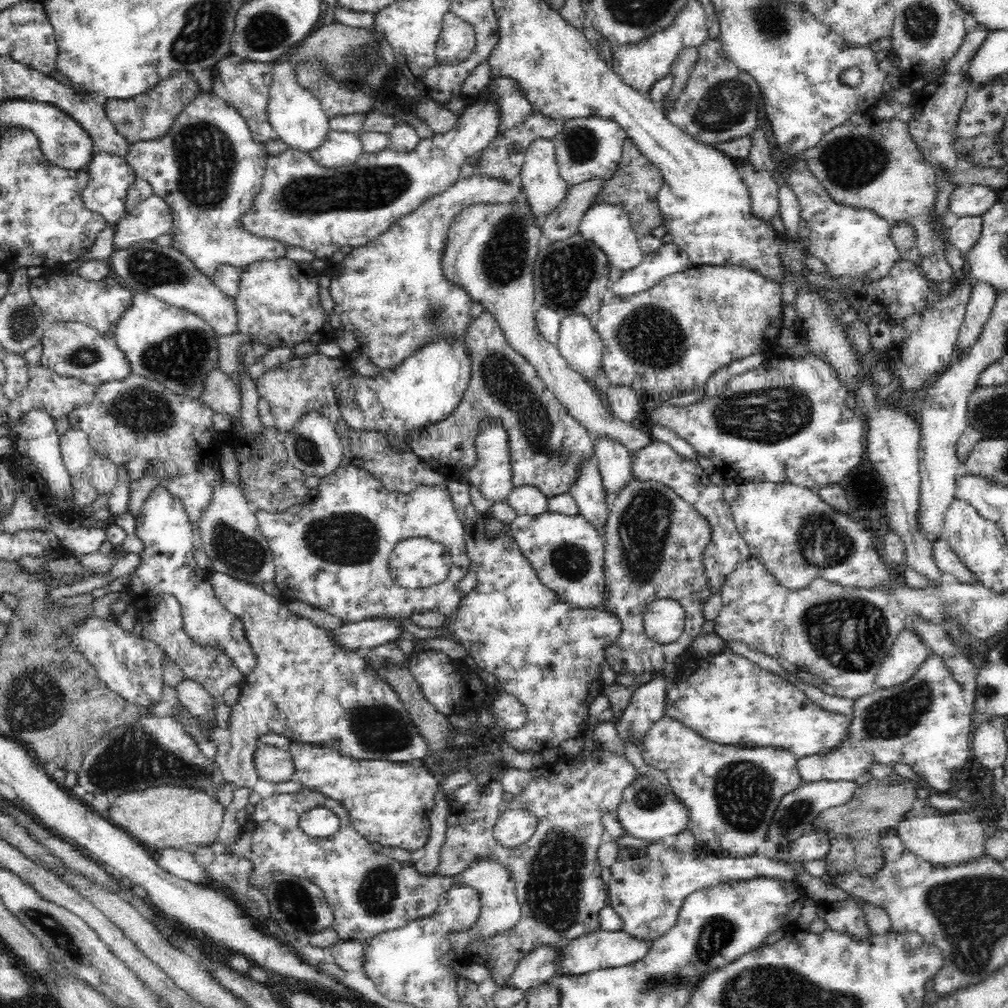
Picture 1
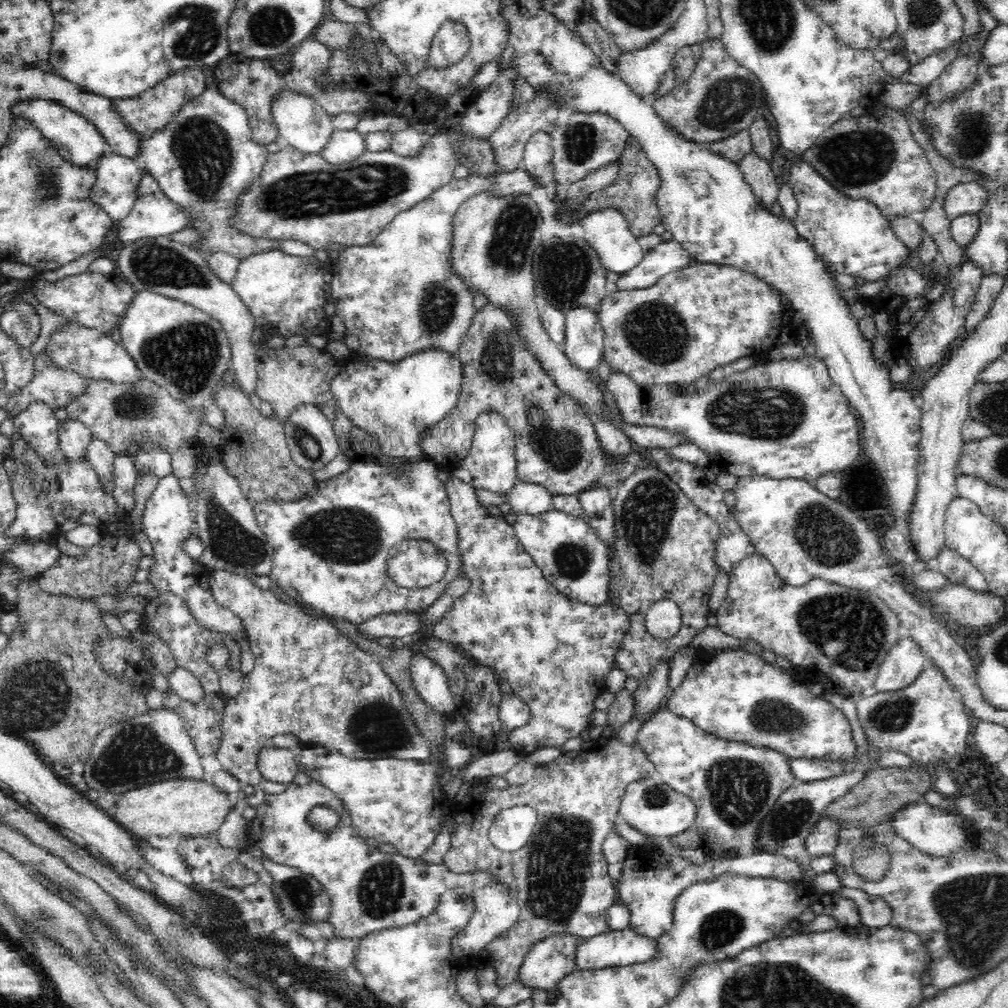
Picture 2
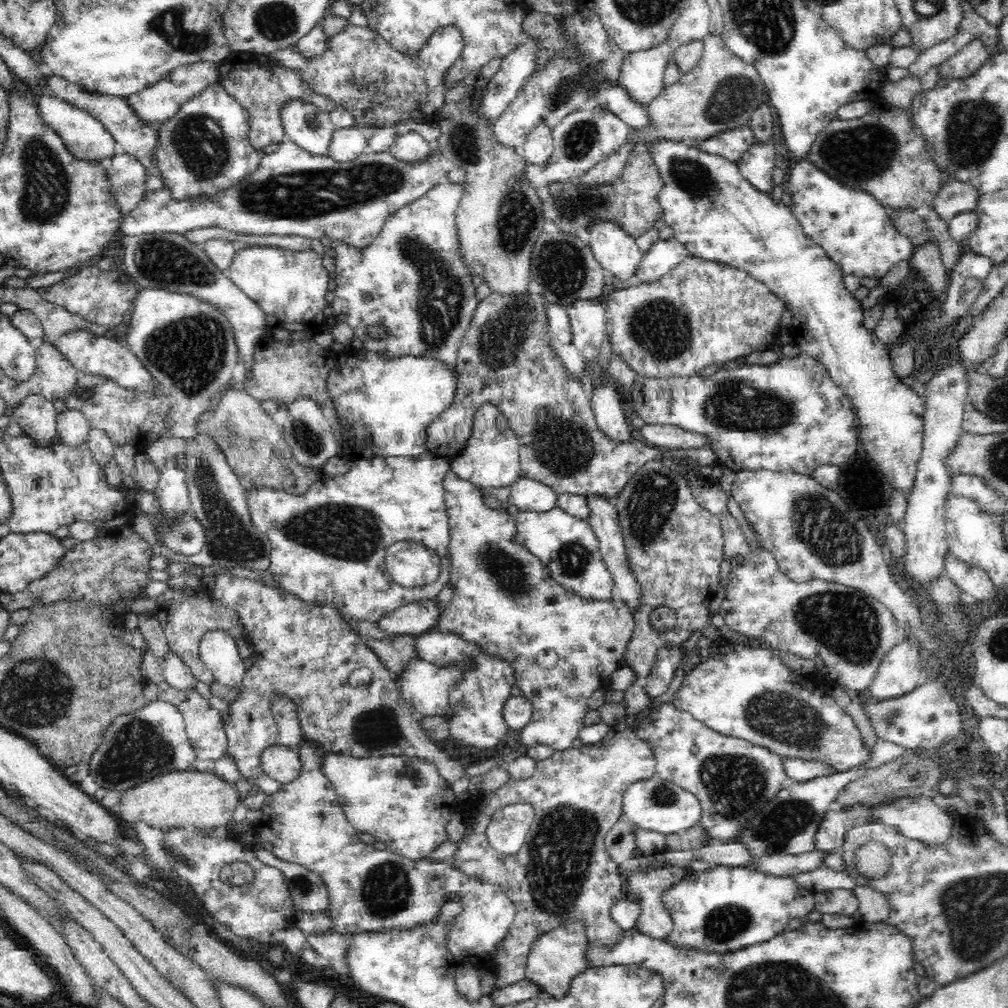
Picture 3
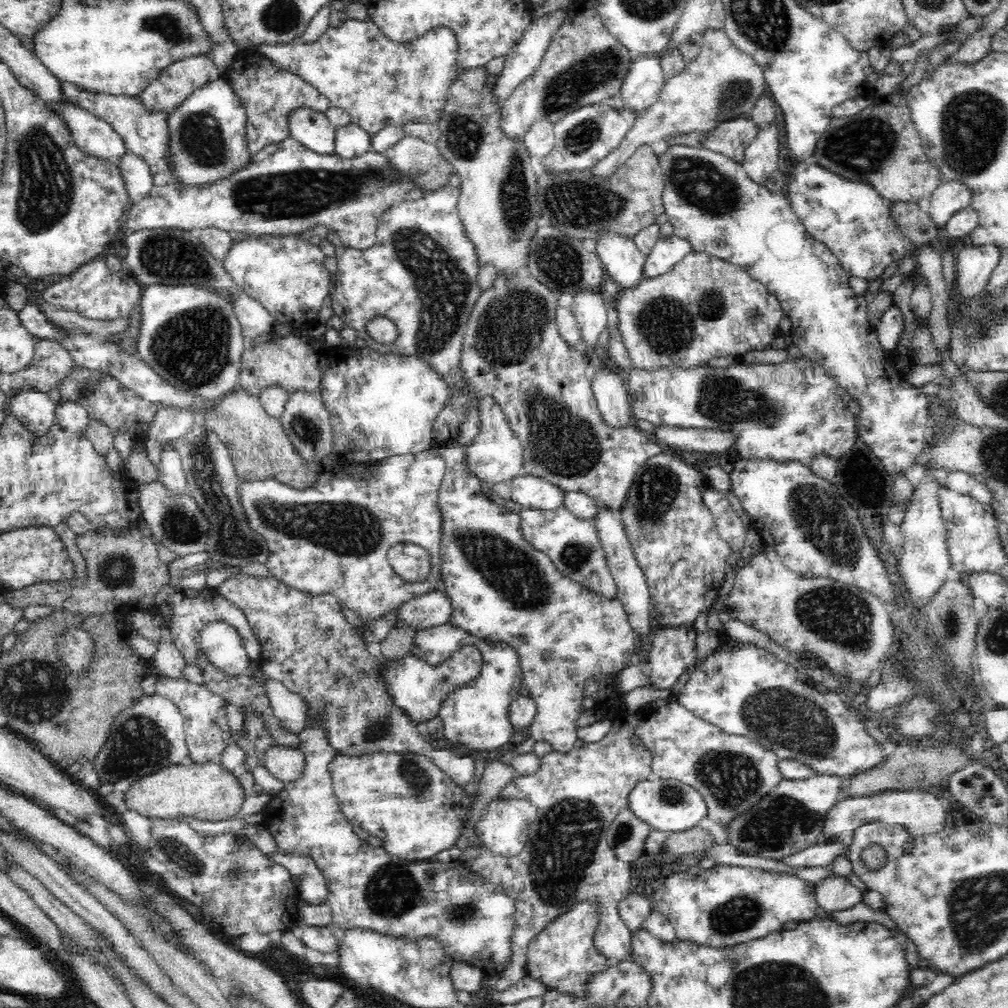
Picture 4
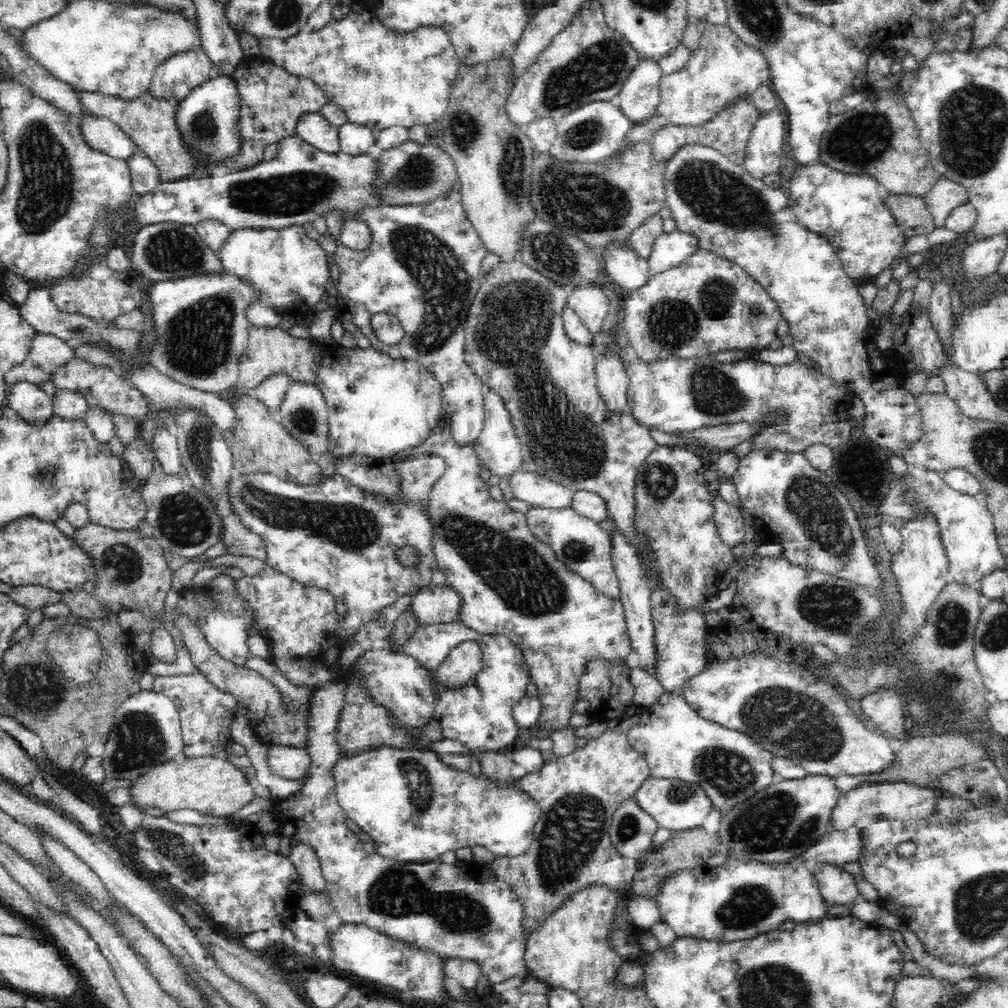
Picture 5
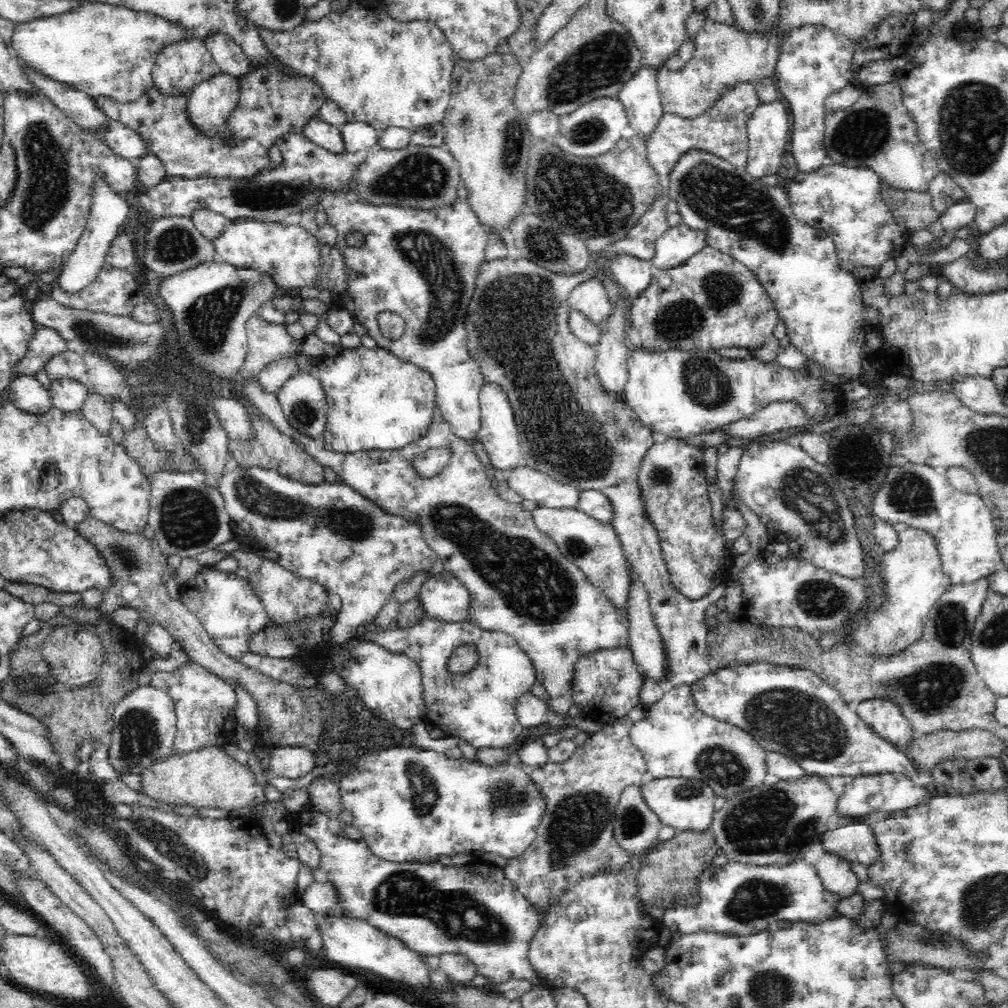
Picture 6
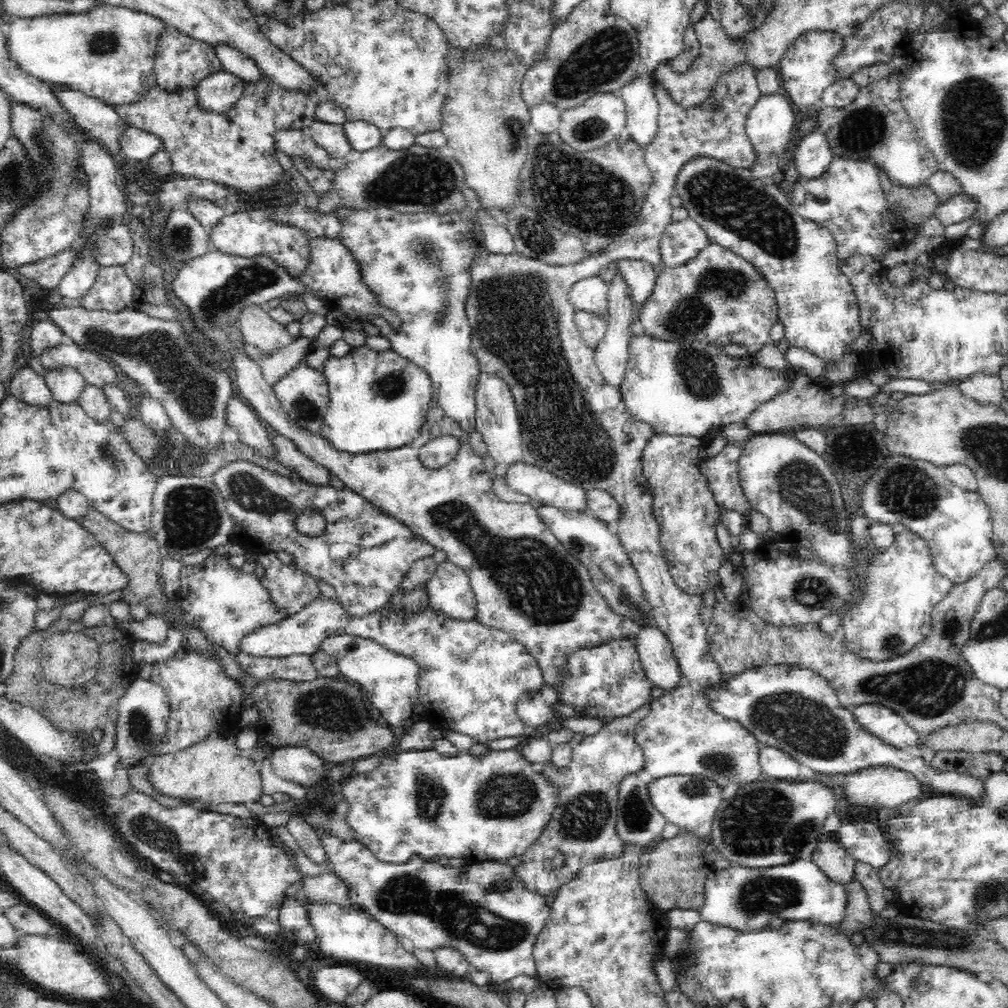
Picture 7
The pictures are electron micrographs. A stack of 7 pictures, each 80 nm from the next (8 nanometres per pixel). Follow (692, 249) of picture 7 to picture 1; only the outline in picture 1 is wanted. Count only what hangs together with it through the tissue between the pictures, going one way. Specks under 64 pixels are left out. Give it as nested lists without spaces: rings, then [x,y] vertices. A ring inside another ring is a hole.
[[[664,244],[657,252],[645,255],[640,265],[624,271],[610,290],[615,296],[633,296],[653,288],[666,276],[692,267],[690,258],[679,245]]]

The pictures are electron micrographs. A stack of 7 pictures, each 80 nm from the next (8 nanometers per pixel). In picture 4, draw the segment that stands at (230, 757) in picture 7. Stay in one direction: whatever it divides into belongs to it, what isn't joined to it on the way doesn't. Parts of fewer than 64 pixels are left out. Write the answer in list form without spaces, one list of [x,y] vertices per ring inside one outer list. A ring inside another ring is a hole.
[[[204,762],[200,766],[168,765],[165,768],[158,769],[157,772],[150,773],[146,778],[137,780],[125,792],[123,806],[154,820],[176,820],[190,816],[196,820],[216,822],[217,820],[232,818],[242,808],[242,800],[244,800],[244,790],[242,790],[238,778],[234,774],[226,772],[220,764]]]

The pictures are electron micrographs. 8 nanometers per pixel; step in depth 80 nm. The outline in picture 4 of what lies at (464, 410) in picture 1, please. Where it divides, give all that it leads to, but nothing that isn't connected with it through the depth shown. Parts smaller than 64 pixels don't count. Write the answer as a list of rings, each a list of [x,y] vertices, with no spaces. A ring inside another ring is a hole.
[[[504,271],[498,272],[496,276],[493,286],[481,292],[465,326],[460,365],[464,377],[470,379],[468,388],[458,390],[458,394],[450,398],[450,402],[438,413],[432,425],[432,440],[440,443],[456,440],[459,420],[467,400],[472,395],[480,399],[491,396],[504,411],[510,428],[523,448],[523,474],[543,477],[566,493],[584,492],[593,497],[598,506],[622,514],[623,505],[628,500],[627,492],[639,468],[650,456],[671,452],[670,449],[657,444],[634,423],[625,427],[604,424],[602,412],[591,391],[592,383],[584,375],[584,370],[594,362],[590,361],[584,349],[572,352],[572,345],[559,335],[555,321],[558,307],[554,300],[556,294],[547,284],[544,286],[544,282],[527,271],[514,273],[510,278]]]

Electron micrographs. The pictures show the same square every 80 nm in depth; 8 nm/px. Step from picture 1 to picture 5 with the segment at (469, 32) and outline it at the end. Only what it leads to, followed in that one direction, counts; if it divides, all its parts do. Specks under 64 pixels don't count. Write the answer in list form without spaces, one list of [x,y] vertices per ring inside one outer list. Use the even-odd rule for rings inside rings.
[[[363,10],[361,13],[350,13],[342,20],[332,20],[328,22],[321,30],[312,31],[310,30],[300,30],[294,34],[294,36],[288,37],[270,37],[266,36],[259,40],[259,47],[261,54],[264,56],[265,60],[280,66],[286,72],[292,73],[296,76],[301,76],[302,78],[312,79],[326,95],[329,102],[337,104],[340,108],[344,109],[347,114],[348,122],[352,124],[360,124],[371,128],[371,131],[377,135],[381,130],[391,126],[412,128],[415,124],[432,124],[439,122],[443,117],[445,110],[447,109],[449,103],[449,94],[451,91],[451,86],[453,80],[456,80],[456,74],[458,68],[460,68],[461,62],[458,59],[455,48],[452,46],[452,41],[450,40],[448,33],[444,28],[440,26],[420,26],[420,28],[414,28],[410,32],[392,32],[390,28],[384,25],[384,22],[380,21],[376,14],[371,10]]]

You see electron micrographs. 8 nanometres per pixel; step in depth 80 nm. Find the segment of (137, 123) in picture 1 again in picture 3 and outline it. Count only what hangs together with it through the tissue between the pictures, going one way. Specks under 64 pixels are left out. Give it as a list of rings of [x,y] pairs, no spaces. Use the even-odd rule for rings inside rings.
[[[192,62],[192,64],[182,64],[176,67],[166,78],[148,86],[137,92],[135,95],[125,96],[128,104],[135,109],[135,113],[141,120],[147,120],[150,124],[163,125],[164,121],[170,120],[176,114],[179,108],[186,102],[189,97],[198,92],[202,92],[209,84],[219,80],[218,63]]]

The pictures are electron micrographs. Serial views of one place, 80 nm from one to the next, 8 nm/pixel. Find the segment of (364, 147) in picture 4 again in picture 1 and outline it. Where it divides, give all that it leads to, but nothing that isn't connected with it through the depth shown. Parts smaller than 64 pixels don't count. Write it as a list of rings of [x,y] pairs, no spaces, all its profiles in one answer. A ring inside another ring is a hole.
[[[331,130],[318,150],[308,154],[324,168],[338,168],[354,164],[363,153],[358,133]]]

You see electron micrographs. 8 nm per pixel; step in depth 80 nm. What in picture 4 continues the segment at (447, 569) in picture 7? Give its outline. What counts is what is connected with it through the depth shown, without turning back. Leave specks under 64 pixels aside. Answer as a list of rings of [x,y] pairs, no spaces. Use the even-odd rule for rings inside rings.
[[[430,589],[412,597],[399,606],[394,624],[408,626],[418,631],[446,624],[451,619],[453,605],[450,596],[438,589]]]

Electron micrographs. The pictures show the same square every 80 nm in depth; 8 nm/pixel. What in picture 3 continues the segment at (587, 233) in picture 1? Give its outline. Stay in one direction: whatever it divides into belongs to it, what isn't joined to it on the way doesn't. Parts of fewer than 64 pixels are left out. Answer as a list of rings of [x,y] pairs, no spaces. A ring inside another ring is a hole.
[[[597,222],[592,224],[588,232],[588,246],[593,251],[596,261],[604,270],[610,270],[614,274],[618,285],[631,285],[645,254],[640,251],[636,237],[632,237],[620,224],[613,222]]]

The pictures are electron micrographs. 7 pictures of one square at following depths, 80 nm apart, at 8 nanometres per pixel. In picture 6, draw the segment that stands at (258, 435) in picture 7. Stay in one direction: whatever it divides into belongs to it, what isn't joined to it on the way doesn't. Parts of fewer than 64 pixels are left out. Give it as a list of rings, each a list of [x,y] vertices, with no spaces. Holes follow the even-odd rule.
[[[223,398],[215,404],[220,424],[230,439],[249,439],[253,435],[249,414],[244,403],[234,398]]]

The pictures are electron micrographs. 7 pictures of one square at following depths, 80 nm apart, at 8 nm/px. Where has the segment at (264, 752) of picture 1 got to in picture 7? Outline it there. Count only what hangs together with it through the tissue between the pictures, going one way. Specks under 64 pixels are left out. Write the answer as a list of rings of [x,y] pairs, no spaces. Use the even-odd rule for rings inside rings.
[[[288,745],[273,748],[269,755],[272,769],[278,778],[307,788],[324,782],[328,774],[326,762],[306,747]]]

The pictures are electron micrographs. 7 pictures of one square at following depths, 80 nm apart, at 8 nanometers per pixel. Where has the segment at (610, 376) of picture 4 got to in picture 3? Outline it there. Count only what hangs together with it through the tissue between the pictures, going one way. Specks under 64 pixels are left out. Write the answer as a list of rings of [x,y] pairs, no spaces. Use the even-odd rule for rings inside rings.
[[[598,384],[591,398],[592,409],[599,429],[612,440],[628,440],[633,430],[628,428],[628,418],[615,384]]]

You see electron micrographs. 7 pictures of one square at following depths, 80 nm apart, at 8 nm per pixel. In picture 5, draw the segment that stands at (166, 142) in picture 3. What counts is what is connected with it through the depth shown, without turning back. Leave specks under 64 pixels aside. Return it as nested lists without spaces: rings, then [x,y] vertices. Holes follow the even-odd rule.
[[[219,74],[193,88],[179,101],[177,108],[176,120],[180,124],[180,134],[184,136],[183,144],[192,144],[192,148],[196,148],[196,152],[200,152],[201,156],[208,156],[208,160],[224,160],[224,156],[240,152],[240,132],[236,132],[236,116],[240,116],[240,102],[239,90],[230,75]]]

